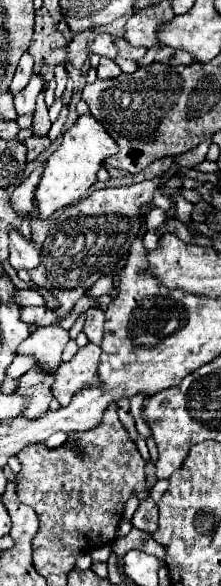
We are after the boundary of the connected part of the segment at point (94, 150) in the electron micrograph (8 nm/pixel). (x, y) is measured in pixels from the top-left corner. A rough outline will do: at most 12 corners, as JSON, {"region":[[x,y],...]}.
{"region":[[91,115],[63,133],[35,205],[41,219],[81,201],[117,143]]}

